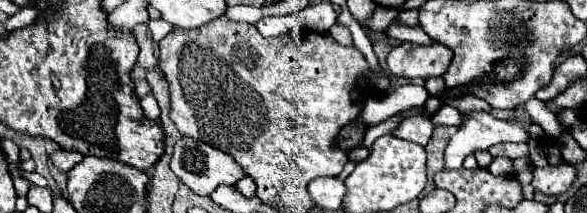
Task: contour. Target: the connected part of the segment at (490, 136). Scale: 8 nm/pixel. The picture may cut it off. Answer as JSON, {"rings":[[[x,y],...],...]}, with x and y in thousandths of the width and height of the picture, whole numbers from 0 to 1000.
{"rings":[[[799,526],[782,620],[765,657],[758,704],[758,789],[785,789],[789,742],[840,676],[901,667],[898,610],[877,563],[847,563],[830,526]]]}

